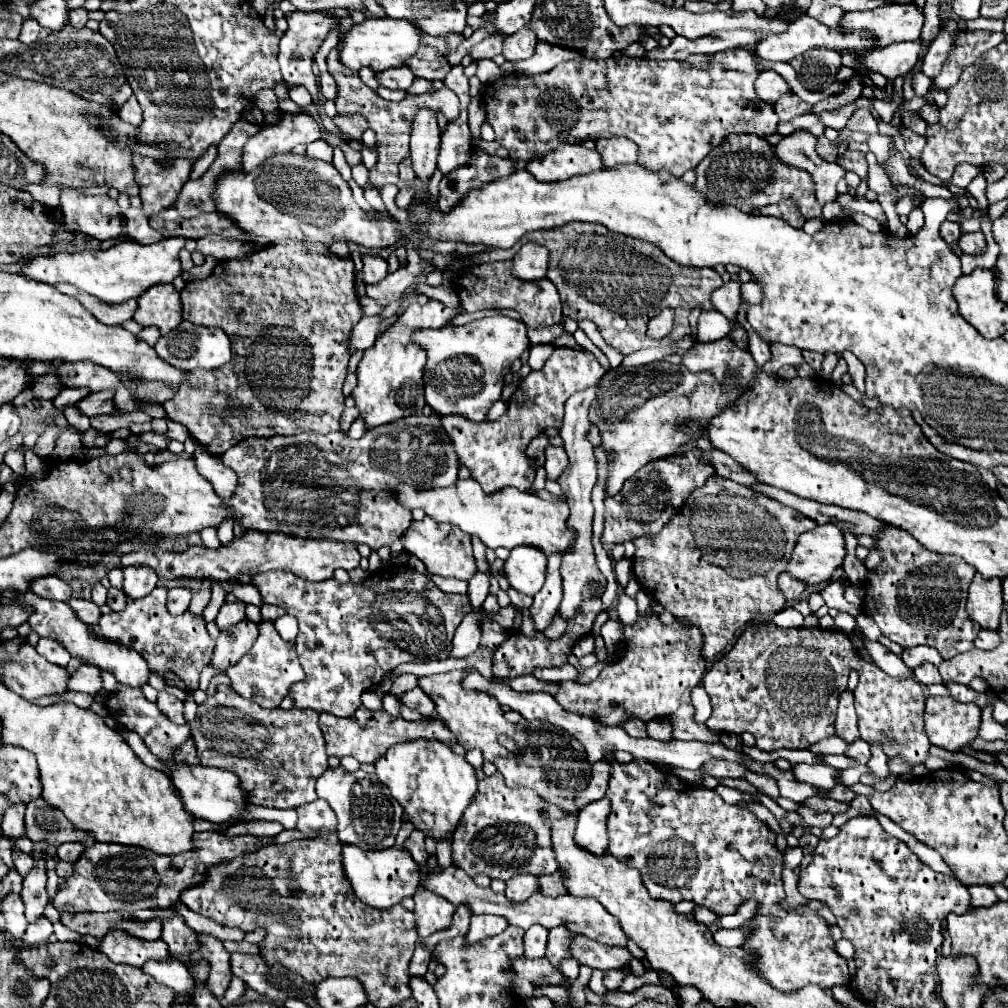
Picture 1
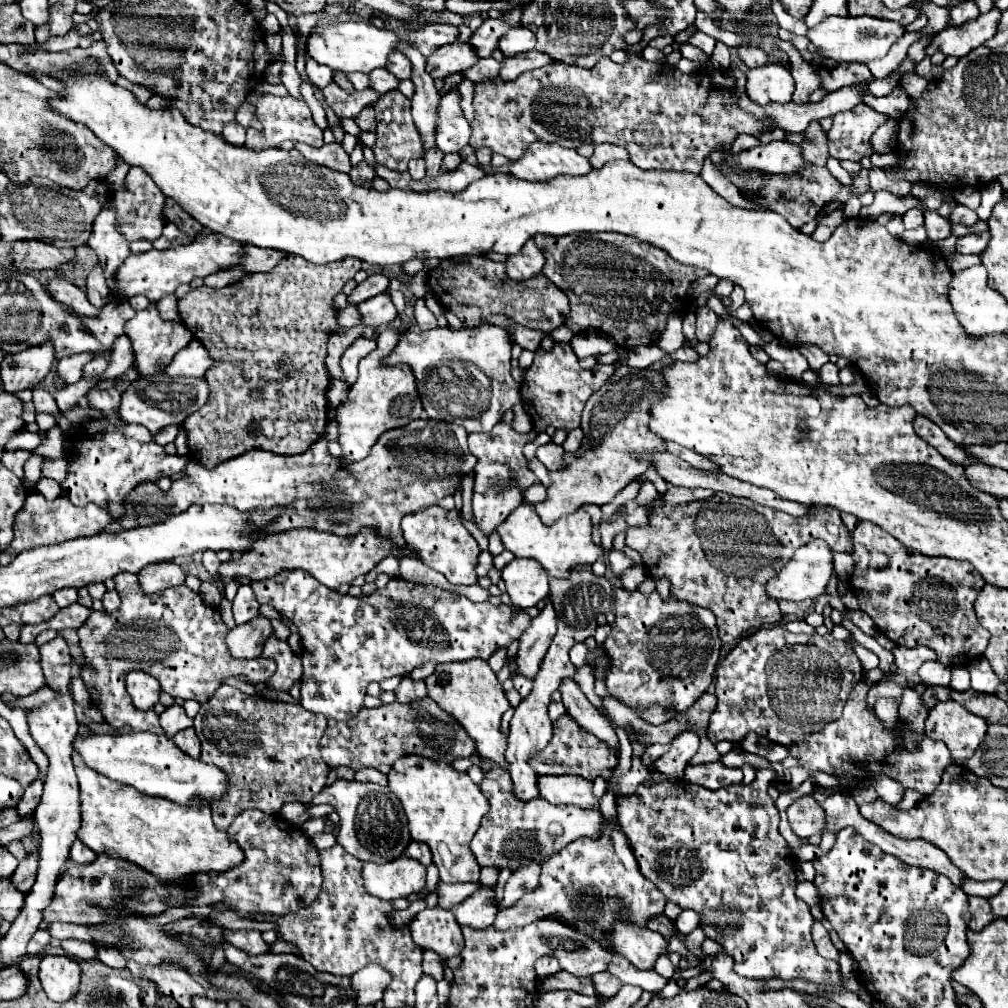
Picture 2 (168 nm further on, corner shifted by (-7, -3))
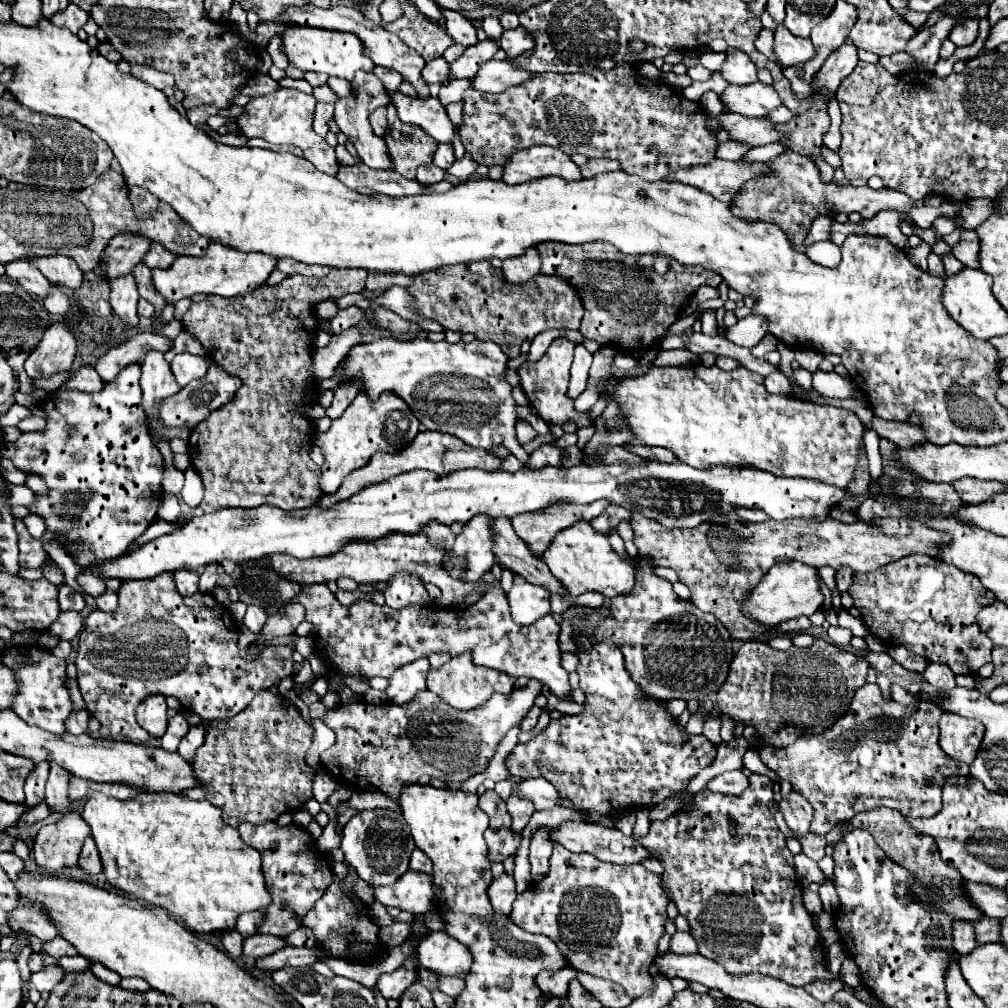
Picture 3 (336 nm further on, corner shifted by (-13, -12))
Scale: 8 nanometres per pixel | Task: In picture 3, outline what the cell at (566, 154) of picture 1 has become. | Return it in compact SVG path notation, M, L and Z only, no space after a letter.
M532 146L512 154L504 166L502 180L506 184L524 184L544 176L560 176L564 180L582 180L580 166L568 154L552 146Z

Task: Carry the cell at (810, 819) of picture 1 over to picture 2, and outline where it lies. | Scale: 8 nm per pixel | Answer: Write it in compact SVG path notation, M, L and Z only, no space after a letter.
M808 795L808 797L800 797L796 799L788 809L788 823L792 827L792 831L800 837L800 839L808 839L814 833L822 831L824 825L824 811L820 807L820 803Z

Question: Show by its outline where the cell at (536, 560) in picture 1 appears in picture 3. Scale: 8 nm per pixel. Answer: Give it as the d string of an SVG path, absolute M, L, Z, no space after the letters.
M514 576L512 590L506 596L516 624L532 624L550 612L550 592L522 576Z

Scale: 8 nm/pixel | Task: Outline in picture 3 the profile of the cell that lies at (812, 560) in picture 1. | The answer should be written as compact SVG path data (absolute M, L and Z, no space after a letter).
M788 562L774 564L760 584L752 590L752 596L746 600L744 614L752 620L758 620L762 626L778 626L784 620L792 620L798 616L812 616L822 608L824 594L820 590L820 574L818 568L804 562Z

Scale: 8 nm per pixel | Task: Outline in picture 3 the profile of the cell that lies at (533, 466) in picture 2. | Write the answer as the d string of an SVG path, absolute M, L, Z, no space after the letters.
M380 338L370 344L358 344L348 352L342 382L358 380L370 400L392 390L408 402L416 418L428 430L454 434L468 446L484 450L504 444L527 466L529 455L514 432L518 414L512 386L506 382L506 368L508 356L490 340L450 344L446 340L430 342L426 338Z

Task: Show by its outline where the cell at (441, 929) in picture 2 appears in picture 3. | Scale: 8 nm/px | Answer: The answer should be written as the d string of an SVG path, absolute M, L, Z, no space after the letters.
M430 932L418 944L418 962L442 976L464 978L470 970L472 956L464 944L442 932Z

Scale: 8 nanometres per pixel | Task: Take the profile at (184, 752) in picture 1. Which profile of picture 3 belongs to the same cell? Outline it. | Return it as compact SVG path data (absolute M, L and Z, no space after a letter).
M196 726L196 728L190 728L190 732L182 738L180 742L180 756L184 756L184 760L192 762L194 756L196 756L196 750L204 744L204 728L202 726Z

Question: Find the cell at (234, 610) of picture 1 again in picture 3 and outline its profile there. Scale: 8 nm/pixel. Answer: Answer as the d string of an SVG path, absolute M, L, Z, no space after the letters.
M248 606L248 610L246 610L246 616L244 616L244 624L246 624L246 628L250 630L250 632L260 632L260 628L264 626L264 622L266 622L266 614L264 614L264 610L260 608L260 606Z

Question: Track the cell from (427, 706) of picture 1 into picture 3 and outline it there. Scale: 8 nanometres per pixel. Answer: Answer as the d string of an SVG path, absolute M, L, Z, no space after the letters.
M420 658L412 664L406 664L402 668L398 668L392 676L390 686L386 690L388 700L392 704L408 704L408 700L412 700L412 696L416 696L416 692L426 690L426 676L428 676L430 664L428 658Z

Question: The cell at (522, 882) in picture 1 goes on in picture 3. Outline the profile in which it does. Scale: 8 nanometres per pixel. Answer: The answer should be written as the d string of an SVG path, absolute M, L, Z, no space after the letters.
M542 826L534 832L530 842L530 864L532 864L532 880L540 880L544 872L548 872L548 860L552 854L552 844L548 842L548 828Z

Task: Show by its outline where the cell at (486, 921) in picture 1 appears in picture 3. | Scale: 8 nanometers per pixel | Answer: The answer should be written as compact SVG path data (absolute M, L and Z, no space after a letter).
M554 846L550 856L550 870L540 882L530 882L528 888L518 894L510 920L532 934L544 934L552 938L570 964L586 974L608 978L620 984L628 996L638 998L654 984L650 964L658 954L658 940L664 934L668 896L660 886L660 876L648 872L640 864L608 864L596 858L580 858L562 846Z

